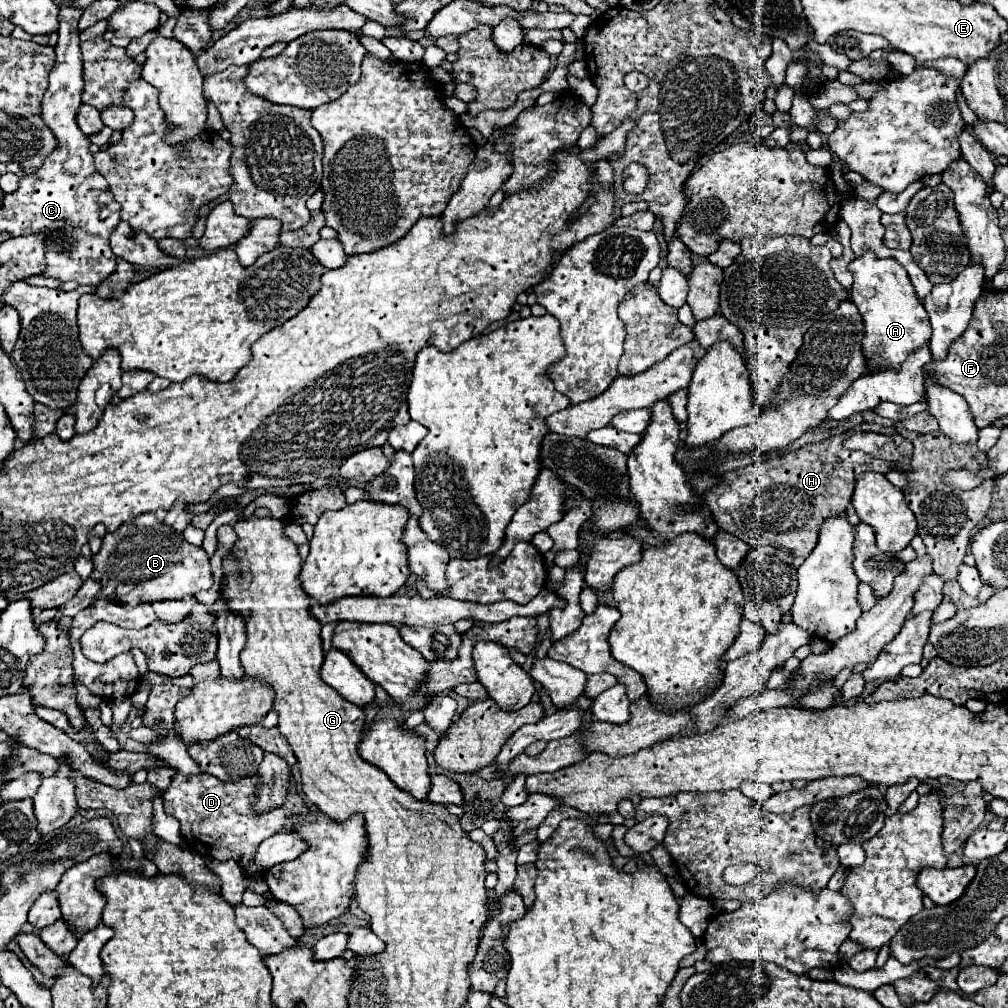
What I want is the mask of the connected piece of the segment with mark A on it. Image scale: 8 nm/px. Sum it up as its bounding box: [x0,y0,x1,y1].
[851,248,931,374]

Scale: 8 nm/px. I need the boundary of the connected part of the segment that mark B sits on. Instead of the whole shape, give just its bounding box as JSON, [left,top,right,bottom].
[91,514,213,606]

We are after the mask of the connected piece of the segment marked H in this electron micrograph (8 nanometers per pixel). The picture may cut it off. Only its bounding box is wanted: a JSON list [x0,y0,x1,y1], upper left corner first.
[705,436,881,558]

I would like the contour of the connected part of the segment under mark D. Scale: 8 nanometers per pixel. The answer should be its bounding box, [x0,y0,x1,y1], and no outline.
[163,774,307,876]

